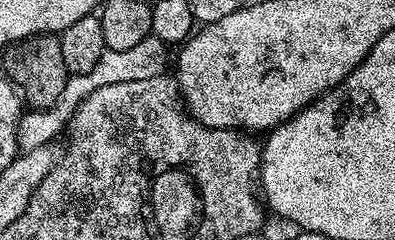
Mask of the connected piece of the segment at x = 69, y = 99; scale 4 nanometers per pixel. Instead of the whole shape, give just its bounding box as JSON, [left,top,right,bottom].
[17,35,168,152]

